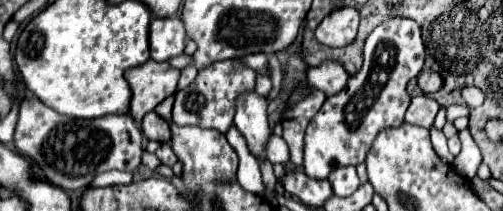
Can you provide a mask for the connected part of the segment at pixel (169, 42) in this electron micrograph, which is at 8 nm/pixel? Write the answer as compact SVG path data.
M179 16L175 18L153 18L149 26L149 50L151 58L165 62L173 56L183 54L185 48L185 26Z

